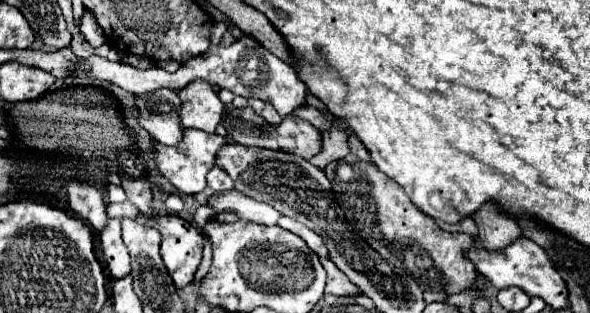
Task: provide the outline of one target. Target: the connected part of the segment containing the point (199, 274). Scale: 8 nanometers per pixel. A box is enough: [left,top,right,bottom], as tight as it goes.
[195,236,211,282]

